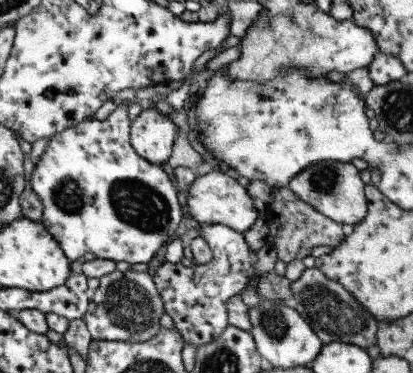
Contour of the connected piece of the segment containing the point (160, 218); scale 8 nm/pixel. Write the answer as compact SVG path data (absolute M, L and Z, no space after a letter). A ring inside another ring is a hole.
M117 105L103 121L89 118L51 135L31 172L31 188L43 205L37 221L55 239L70 262L91 252L95 259L141 264L151 260L159 248L163 248L165 260L171 264L177 264L183 258L180 238L165 244L181 222L181 209L175 195L177 188L164 166L150 164L131 147L131 121L127 109L128 106Z

